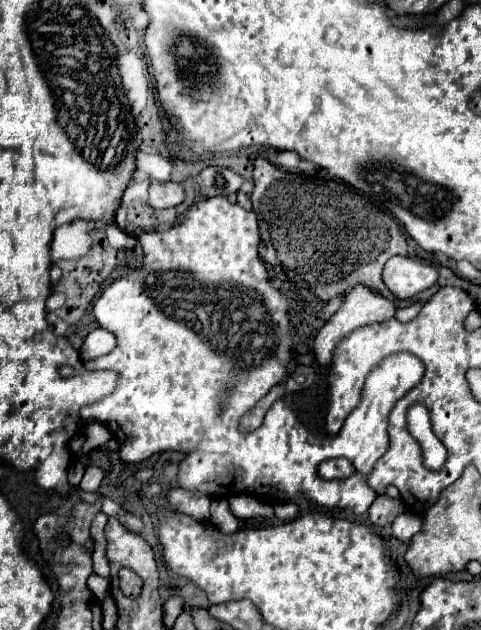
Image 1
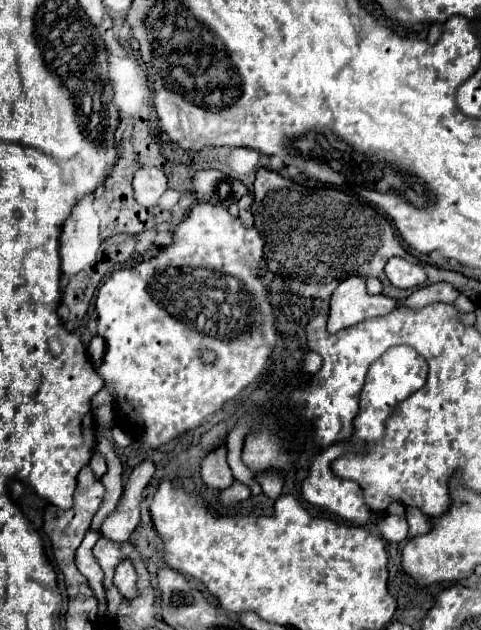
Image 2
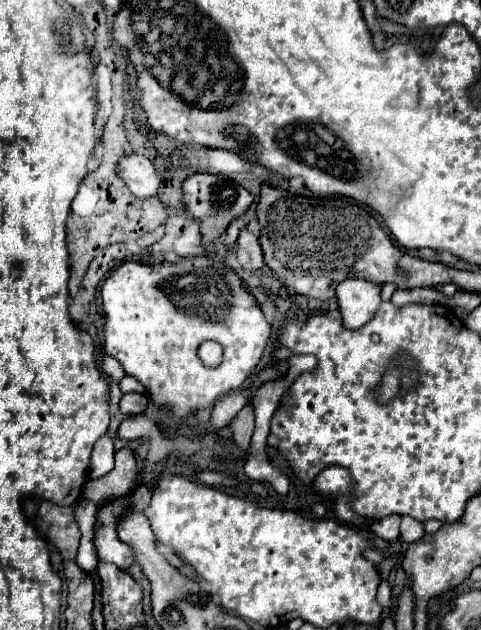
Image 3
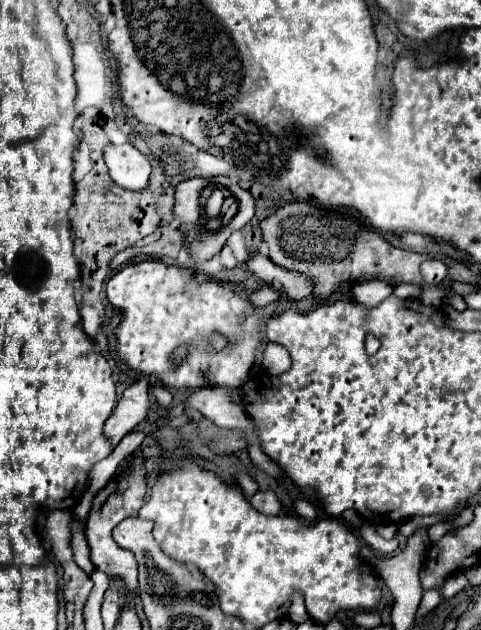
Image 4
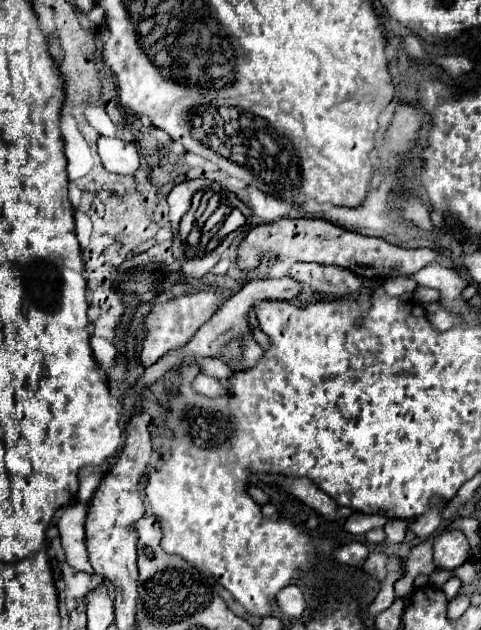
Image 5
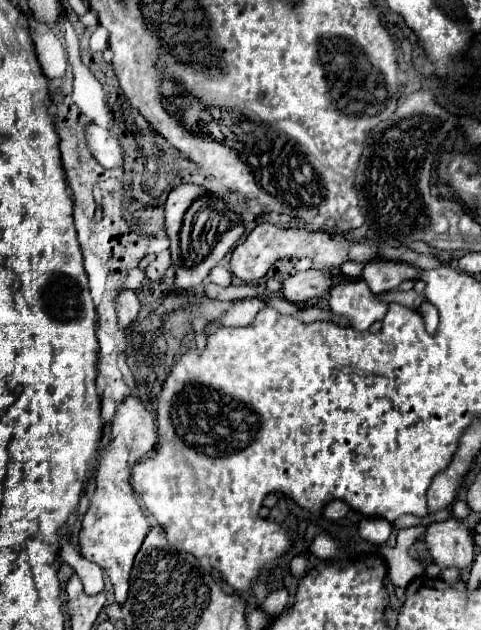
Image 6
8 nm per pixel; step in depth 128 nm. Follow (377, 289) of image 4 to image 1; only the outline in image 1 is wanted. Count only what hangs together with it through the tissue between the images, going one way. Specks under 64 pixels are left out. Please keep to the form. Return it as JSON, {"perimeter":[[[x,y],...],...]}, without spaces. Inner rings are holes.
{"perimeter":[[[354,286],[350,290],[350,294],[346,294],[342,298],[342,306],[338,308],[338,312],[320,328],[316,340],[314,340],[314,354],[316,354],[316,360],[320,366],[326,366],[332,362],[332,352],[334,352],[334,346],[338,344],[338,340],[342,340],[342,336],[346,336],[348,332],[354,332],[356,328],[360,326],[366,326],[366,324],[372,324],[372,322],[384,322],[384,320],[390,320],[392,316],[396,314],[396,306],[394,302],[390,302],[388,298],[372,292],[368,286]]]}

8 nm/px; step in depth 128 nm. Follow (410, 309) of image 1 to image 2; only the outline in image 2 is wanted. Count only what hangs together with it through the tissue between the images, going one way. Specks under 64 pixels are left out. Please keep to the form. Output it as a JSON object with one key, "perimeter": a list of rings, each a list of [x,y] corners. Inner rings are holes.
{"perimeter":[[[438,282],[438,284],[428,284],[416,292],[412,292],[412,296],[408,296],[402,306],[410,306],[410,308],[422,308],[430,302],[454,302],[460,296],[460,292],[448,284],[448,282]]]}

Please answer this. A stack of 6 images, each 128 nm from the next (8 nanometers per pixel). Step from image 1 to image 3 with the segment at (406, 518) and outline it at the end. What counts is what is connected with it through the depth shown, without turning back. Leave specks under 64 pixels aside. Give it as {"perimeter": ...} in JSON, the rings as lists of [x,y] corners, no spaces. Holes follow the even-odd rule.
{"perimeter":[[[396,514],[386,516],[386,518],[382,518],[382,520],[372,524],[374,534],[380,536],[382,540],[388,540],[388,542],[394,542],[400,536],[398,528],[400,528],[400,516],[396,516]]]}

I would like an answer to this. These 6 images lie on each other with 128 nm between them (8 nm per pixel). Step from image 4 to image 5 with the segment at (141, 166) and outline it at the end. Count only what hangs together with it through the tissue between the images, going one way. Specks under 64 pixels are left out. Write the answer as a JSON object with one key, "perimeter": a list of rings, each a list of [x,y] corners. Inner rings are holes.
{"perimeter":[[[100,136],[98,138],[98,154],[100,154],[102,166],[108,172],[132,176],[140,168],[140,158],[138,158],[136,146],[124,142],[120,138]]]}

